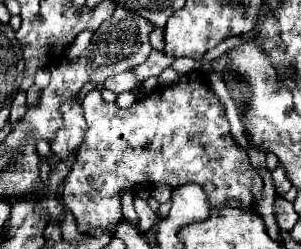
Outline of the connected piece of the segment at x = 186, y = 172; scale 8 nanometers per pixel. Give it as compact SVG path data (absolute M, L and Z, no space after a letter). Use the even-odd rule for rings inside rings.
M184 76L184 78L180 80L180 84L174 86L174 88L158 88L156 92L148 94L144 100L138 100L136 104L132 104L130 108L118 108L114 102L104 102L102 96L100 96L100 90L92 90L92 92L86 94L86 98L84 98L84 102L82 102L82 110L84 110L84 118L86 118L88 130L86 130L82 148L80 148L78 154L76 154L76 162L74 162L70 174L68 174L66 180L64 180L66 188L62 190L62 198L64 198L64 202L66 202L66 208L74 214L80 232L82 232L82 230L90 230L90 226L102 228L102 230L114 230L114 226L118 224L120 192L122 192L124 186L138 186L138 184L140 184L140 186L144 186L144 184L146 184L146 186L156 186L156 184L168 184L168 186L172 186L172 188L178 188L178 186L182 186L182 184L186 184L186 182L196 182L196 184L200 184L200 186L204 188L204 192L206 192L206 196L208 196L208 202L212 204L212 210L226 208L230 200L238 200L240 206L242 206L240 210L252 210L252 206L258 204L258 200L262 198L262 188L264 188L262 178L260 178L258 172L252 168L252 164L250 164L250 160L248 160L248 154L234 142L234 138L232 138L232 134L230 134L228 120L224 118L224 107L220 104L218 96L212 92L209 85L206 85L207 83L200 82L196 84L192 78L198 78L198 76Z

